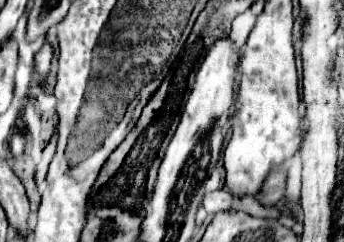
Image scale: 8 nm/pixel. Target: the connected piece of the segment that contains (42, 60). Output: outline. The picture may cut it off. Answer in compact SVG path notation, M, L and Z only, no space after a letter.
M42 45L42 49L36 53L36 71L38 71L38 77L40 81L46 79L48 75L48 67L50 67L50 59L52 59L52 49L50 45Z

